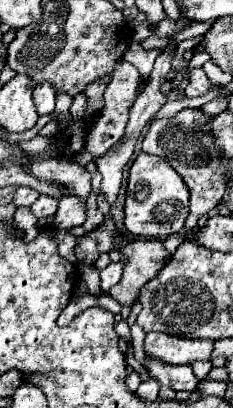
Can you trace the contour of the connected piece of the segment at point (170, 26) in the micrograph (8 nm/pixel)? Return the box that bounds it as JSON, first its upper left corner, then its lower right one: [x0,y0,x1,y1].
[155,18,189,36]

